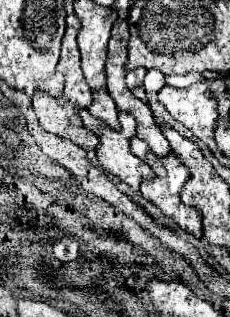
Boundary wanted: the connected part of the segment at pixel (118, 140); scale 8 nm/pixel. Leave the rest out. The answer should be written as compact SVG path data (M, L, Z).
M81 109L81 121L99 137L97 159L103 169L121 177L121 181L131 185L135 191L139 191L139 183L143 179L153 177L151 167L147 167L147 163L135 157L129 149L129 137L135 135L135 117L131 117L131 113L119 113L121 131L103 125L103 121L91 117L87 109Z

